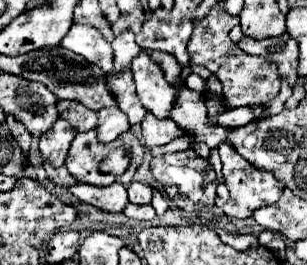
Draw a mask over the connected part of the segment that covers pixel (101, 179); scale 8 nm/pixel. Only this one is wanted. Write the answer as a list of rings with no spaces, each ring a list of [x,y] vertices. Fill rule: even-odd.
[[[95,131],[77,133],[69,147],[65,167],[79,183],[89,183],[95,187],[123,183],[123,177],[99,171],[101,161],[117,147],[123,147],[123,141],[113,141],[109,145],[101,145],[95,137]]]

